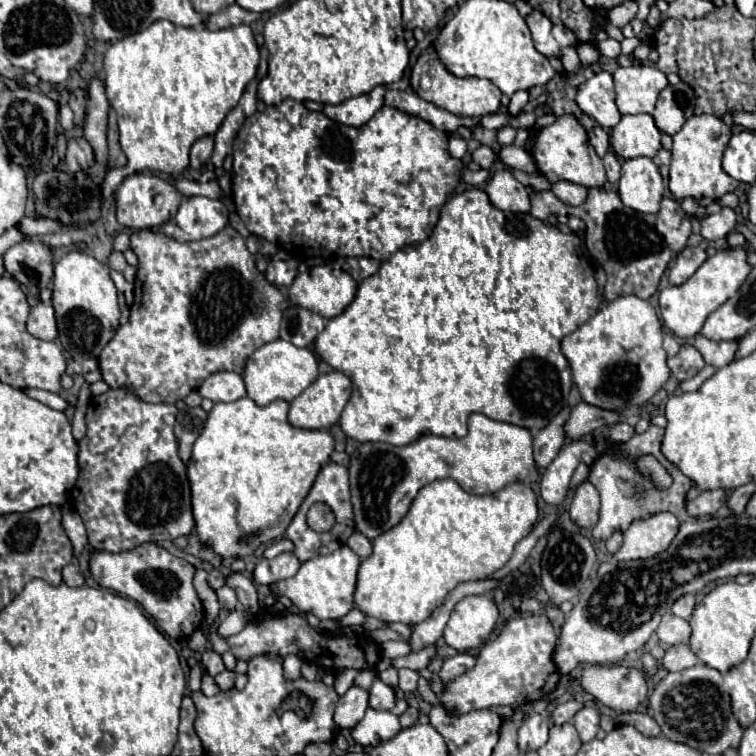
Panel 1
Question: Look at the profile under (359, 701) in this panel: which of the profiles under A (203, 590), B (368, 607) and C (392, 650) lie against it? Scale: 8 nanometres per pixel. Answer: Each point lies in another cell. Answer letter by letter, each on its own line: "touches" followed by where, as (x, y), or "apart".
A: apart
B: apart
C: apart

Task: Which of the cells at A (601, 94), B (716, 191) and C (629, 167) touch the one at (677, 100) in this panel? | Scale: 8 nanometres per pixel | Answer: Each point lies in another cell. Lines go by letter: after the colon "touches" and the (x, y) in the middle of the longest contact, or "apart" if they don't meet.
A: apart
B: touches (683, 124)
C: apart

